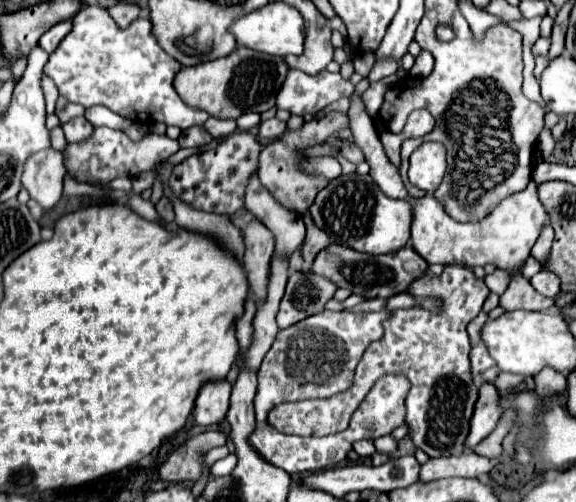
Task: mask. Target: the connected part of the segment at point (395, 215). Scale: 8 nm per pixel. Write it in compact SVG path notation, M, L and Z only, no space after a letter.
M341 174L323 188L309 208L313 222L333 244L349 246L367 254L389 254L401 250L409 240L411 206L405 200L393 200L381 192L371 176Z

